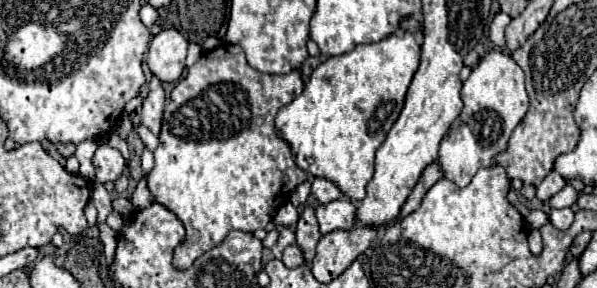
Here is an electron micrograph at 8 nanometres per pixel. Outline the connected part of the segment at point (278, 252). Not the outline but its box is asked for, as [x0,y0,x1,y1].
[272,228,296,258]

